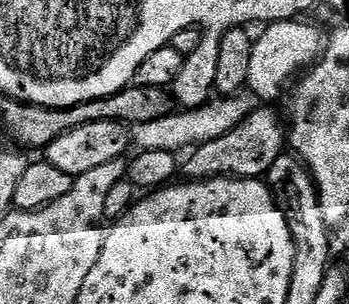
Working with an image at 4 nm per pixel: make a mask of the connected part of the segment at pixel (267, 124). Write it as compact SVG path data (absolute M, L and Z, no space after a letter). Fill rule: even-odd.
M255 108L242 123L224 133L222 137L199 143L189 152L186 163L181 164L180 171L187 180L201 181L219 177L236 179L257 179L265 176L268 169L284 153L286 147L286 127L277 113L272 109Z

